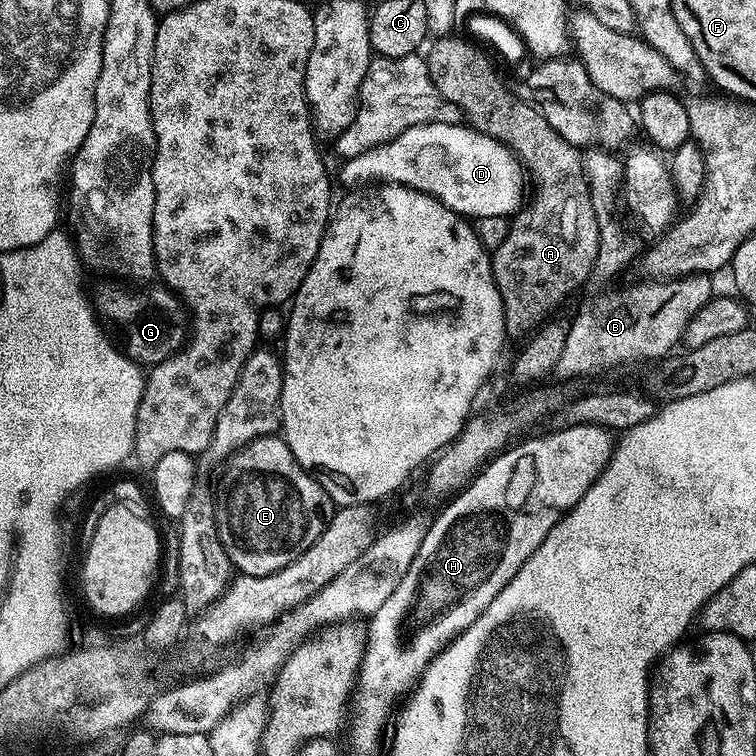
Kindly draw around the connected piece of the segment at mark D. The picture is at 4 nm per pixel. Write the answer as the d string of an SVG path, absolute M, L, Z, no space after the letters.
M464 122L410 126L398 134L398 138L374 146L374 150L366 150L366 154L344 160L342 166L344 169L340 176L346 183L352 184L348 186L362 186L367 182L404 184L419 192L429 192L436 200L442 201L450 210L465 218L490 218L490 214L511 217L520 211L526 200L526 168L520 157L502 141L495 140Z

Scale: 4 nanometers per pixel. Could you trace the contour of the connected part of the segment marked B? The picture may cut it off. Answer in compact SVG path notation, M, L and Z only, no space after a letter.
M693 274L691 276L681 276L679 278L664 278L661 279L659 282L652 282L656 284L636 284L633 286L633 288L624 288L621 290L621 292L592 292L589 294L588 297L584 300L584 305L580 308L580 313L577 314L576 317L571 317L570 323L568 325L568 333L566 334L566 346L562 346L562 358L558 358L558 362L556 363L554 372L555 375L560 375L562 379L564 380L572 380L575 378L575 376L600 376L603 374L603 372L608 372L611 370L611 368L620 368L623 366L623 364L636 364L639 362L639 360L654 360L653 362L659 361L661 358L667 357L669 353L672 351L671 348L675 346L677 343L678 345L681 343L681 340L684 336L684 330L686 326L689 324L689 322L694 318L694 314L698 314L698 310L702 310L702 306L706 306L708 304L708 301L712 299L714 295L714 289L712 289L712 280L713 277L708 274Z

